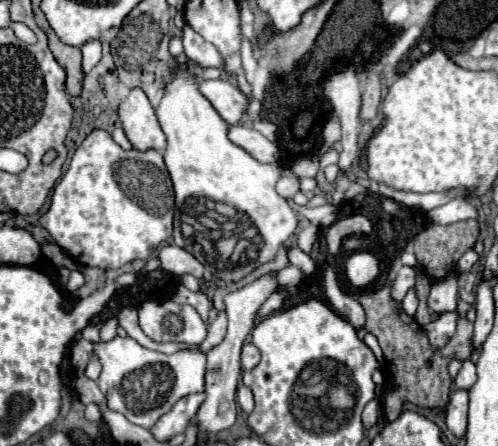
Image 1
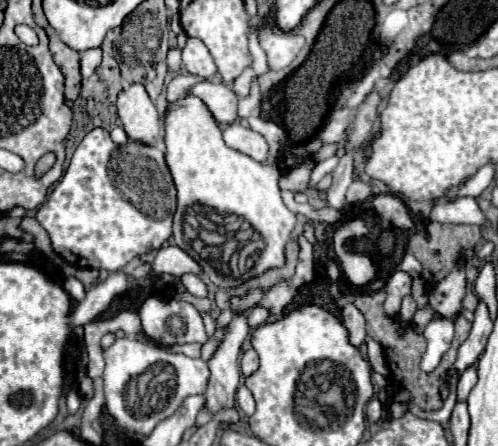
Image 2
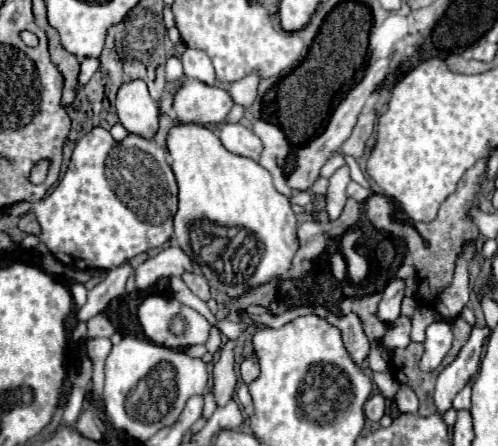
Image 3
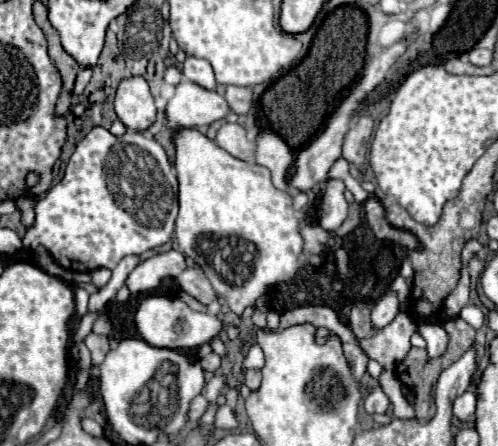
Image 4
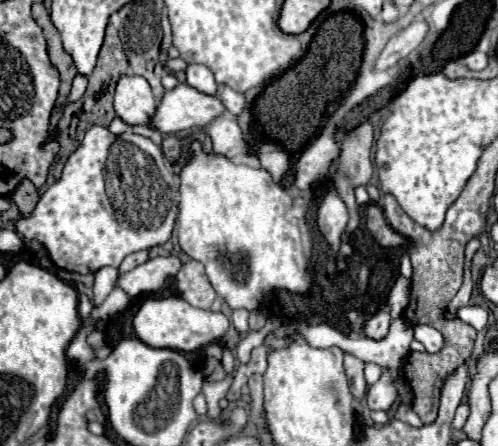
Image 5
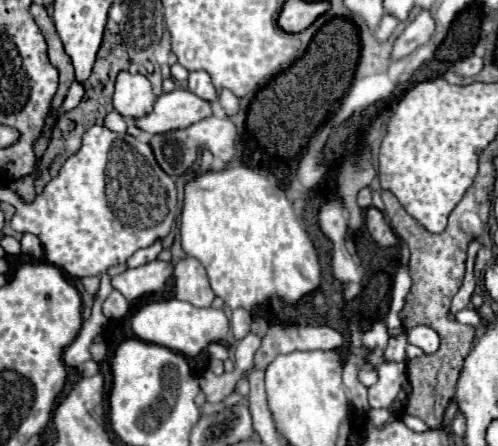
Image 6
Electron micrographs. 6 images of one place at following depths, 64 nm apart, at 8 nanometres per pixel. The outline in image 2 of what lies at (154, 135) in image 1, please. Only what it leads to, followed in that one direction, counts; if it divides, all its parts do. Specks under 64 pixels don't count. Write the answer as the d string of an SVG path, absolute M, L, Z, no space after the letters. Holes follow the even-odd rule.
M132 84L118 94L118 116L130 140L156 146L162 142L160 116L142 84Z

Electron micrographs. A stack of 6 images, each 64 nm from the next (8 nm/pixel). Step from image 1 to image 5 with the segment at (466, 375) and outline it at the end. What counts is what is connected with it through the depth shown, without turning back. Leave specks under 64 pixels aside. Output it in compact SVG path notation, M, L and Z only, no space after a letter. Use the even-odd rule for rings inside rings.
M464 400L464 402L460 402L460 406L456 408L456 416L454 416L454 422L452 422L452 426L454 426L454 428L458 428L458 430L462 430L462 426L466 424L468 412L470 412L470 408L468 408L468 402L466 402L466 400Z

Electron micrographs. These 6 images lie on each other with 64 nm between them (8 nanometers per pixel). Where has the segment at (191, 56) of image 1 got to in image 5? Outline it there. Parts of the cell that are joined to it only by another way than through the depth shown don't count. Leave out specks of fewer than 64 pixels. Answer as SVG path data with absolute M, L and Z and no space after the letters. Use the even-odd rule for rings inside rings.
M188 64L186 82L206 94L216 94L216 90L218 90L214 76L212 76L212 70L204 68L204 64Z

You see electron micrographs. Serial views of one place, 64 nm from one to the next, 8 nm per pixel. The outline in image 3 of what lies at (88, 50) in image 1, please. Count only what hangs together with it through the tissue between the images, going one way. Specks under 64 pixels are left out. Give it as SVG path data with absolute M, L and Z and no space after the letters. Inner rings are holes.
M86 56L80 60L80 86L84 86L90 80L90 76L96 72L98 66L100 66L100 60L92 56Z

